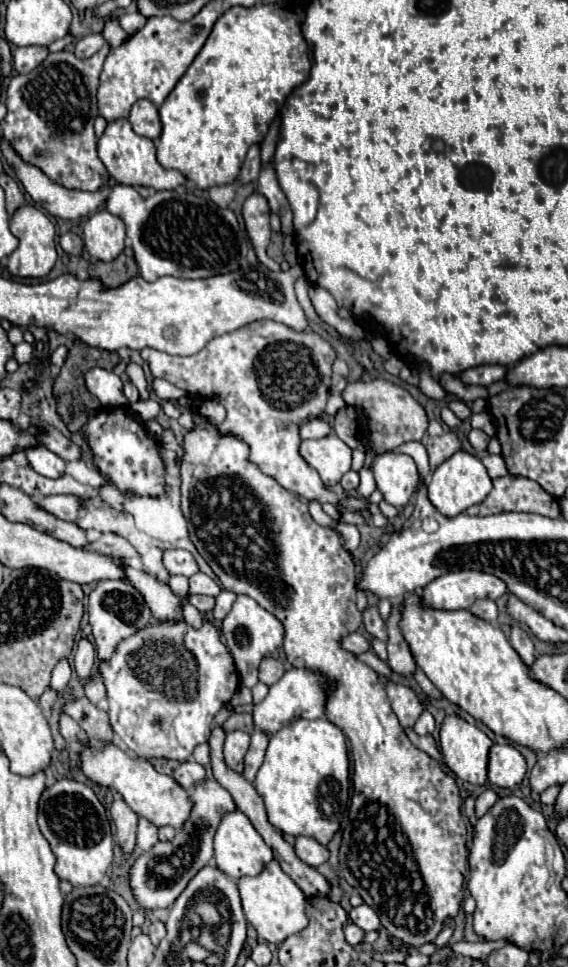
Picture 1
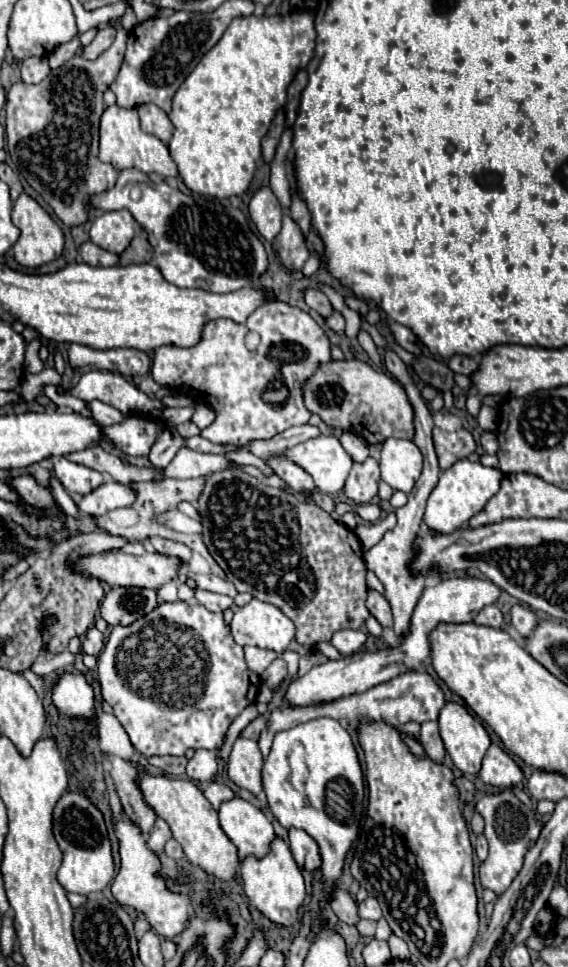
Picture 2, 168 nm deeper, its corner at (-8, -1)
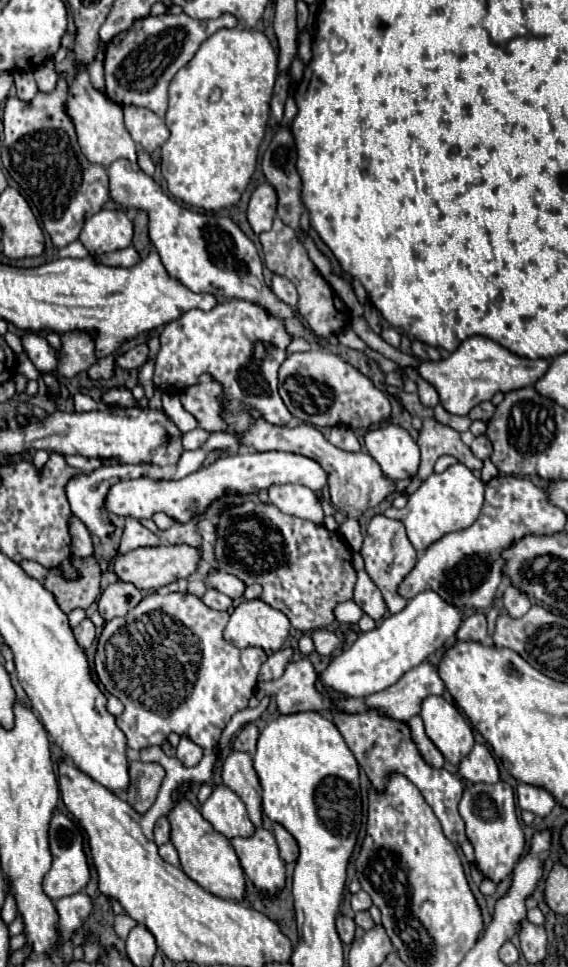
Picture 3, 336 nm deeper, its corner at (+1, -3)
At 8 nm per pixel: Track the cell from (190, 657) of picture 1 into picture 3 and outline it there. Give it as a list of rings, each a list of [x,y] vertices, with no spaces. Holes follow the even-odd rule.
[[[153,592],[153,594],[145,596],[145,598],[143,598],[131,612],[127,612],[123,618],[113,618],[113,620],[109,620],[109,622],[105,624],[105,628],[103,628],[101,636],[99,636],[99,646],[97,646],[97,654],[95,654],[95,672],[97,672],[99,680],[101,680],[101,684],[105,686],[105,690],[111,692],[113,696],[117,696],[117,698],[125,704],[125,712],[117,718],[117,726],[125,732],[129,748],[141,750],[141,748],[153,746],[153,744],[161,746],[161,744],[167,740],[167,736],[169,736],[171,732],[175,732],[175,734],[179,734],[179,736],[191,738],[191,740],[193,740],[195,744],[199,744],[201,748],[213,750],[213,748],[217,746],[221,734],[223,734],[223,728],[225,728],[227,722],[231,720],[231,716],[233,716],[235,712],[247,708],[247,702],[249,702],[249,698],[251,698],[253,692],[255,692],[259,668],[261,668],[261,664],[267,660],[267,654],[265,654],[263,650],[259,650],[259,648],[235,648],[235,646],[231,646],[231,644],[223,638],[223,630],[225,630],[227,622],[229,622],[229,612],[213,610],[213,608],[205,606],[205,602],[203,602],[201,598],[197,598],[197,596],[189,594],[189,592],[171,592],[171,594],[165,594],[165,596]]]

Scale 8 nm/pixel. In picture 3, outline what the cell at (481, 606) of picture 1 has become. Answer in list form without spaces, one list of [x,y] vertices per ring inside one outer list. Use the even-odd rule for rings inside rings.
[[[475,612],[473,616],[465,618],[455,634],[457,640],[463,642],[481,642],[481,644],[489,644],[489,634],[487,634],[487,620],[483,612]]]

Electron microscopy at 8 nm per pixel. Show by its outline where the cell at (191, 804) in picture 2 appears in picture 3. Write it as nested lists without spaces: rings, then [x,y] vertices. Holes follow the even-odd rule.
[[[181,798],[171,814],[167,816],[171,822],[171,842],[179,852],[181,868],[183,872],[197,882],[203,890],[211,892],[213,896],[219,896],[223,900],[235,900],[241,902],[245,898],[245,884],[247,878],[243,874],[243,868],[239,864],[239,858],[229,844],[229,840],[213,830],[213,826],[201,816],[201,812],[185,798]]]

